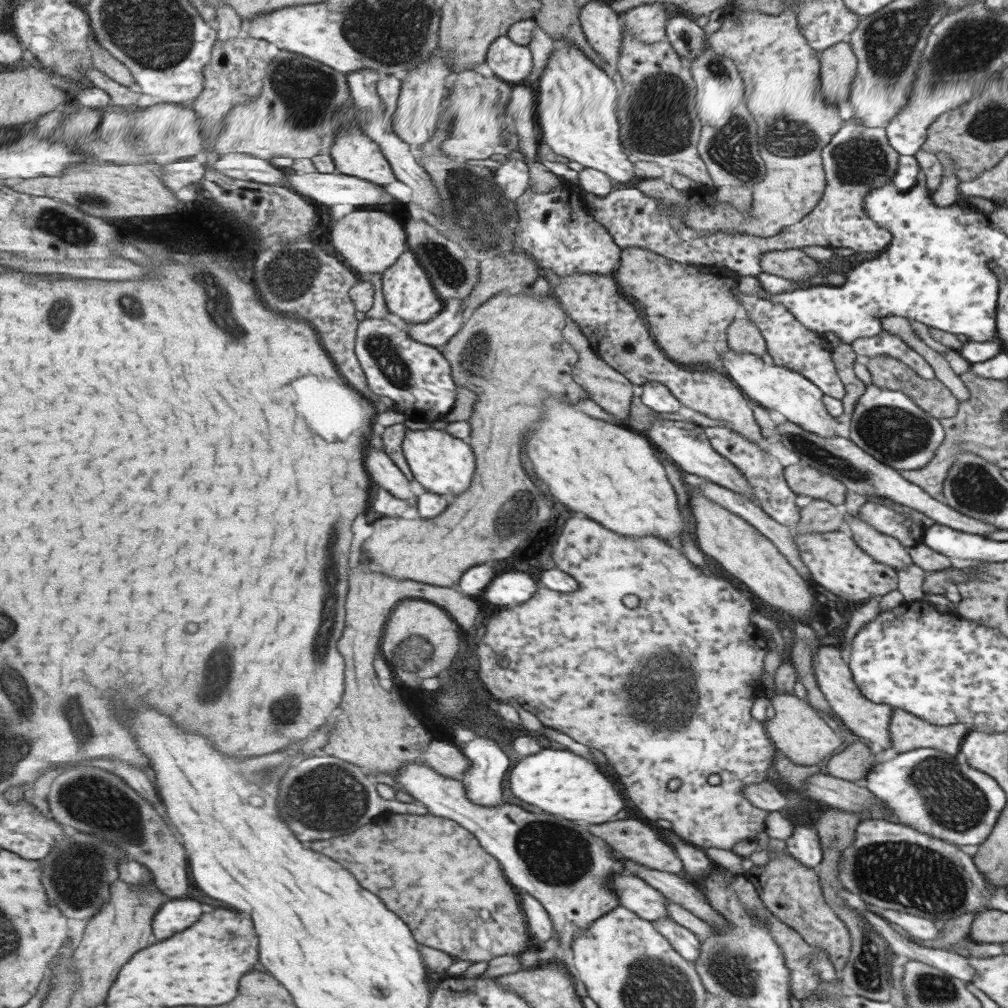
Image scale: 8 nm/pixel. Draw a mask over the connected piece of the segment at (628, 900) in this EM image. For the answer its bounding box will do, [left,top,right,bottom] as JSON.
[609,875,667,921]

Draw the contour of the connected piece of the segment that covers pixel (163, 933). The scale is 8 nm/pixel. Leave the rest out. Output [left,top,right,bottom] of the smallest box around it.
[153,899,203,940]

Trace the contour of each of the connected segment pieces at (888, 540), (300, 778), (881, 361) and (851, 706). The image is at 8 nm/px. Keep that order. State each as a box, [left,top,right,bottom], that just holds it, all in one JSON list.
[[844,513,912,573],[277,754,428,844],[864,355,960,419],[813,645,892,751]]

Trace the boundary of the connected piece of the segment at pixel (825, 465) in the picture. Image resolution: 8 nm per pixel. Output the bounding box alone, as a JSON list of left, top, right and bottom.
[778,421,996,537]

